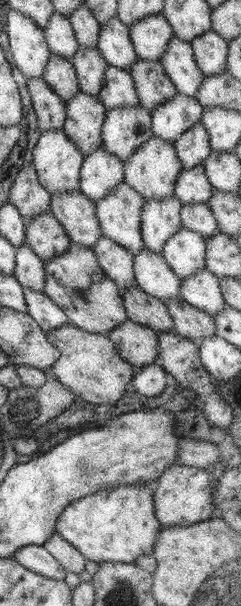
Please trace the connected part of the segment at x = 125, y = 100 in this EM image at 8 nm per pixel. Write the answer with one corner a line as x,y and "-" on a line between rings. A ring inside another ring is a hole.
109,64
105,71
105,81
101,85
99,95
100,101
107,110
141,105
130,71

